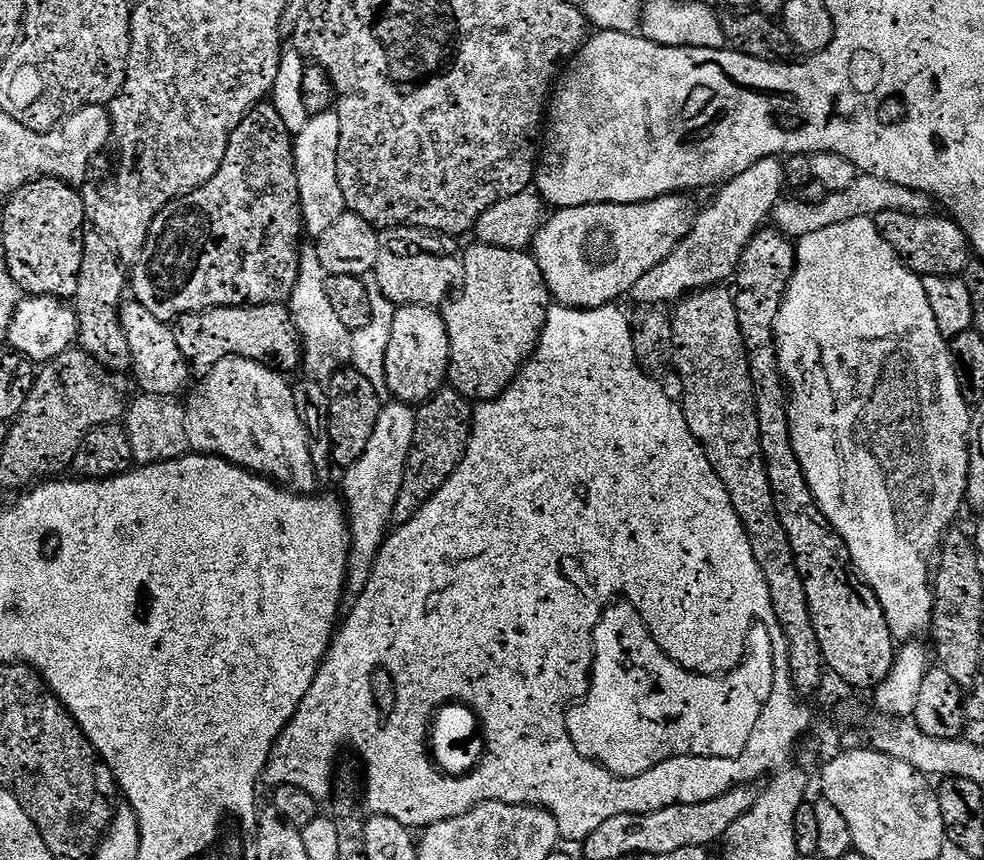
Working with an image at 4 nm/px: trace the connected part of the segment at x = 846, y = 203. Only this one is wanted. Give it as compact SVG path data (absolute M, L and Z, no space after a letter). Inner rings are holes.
M857 175L856 181L844 192L833 192L823 197L821 204L811 208L800 200L788 200L777 204L774 213L775 227L789 238L799 238L818 228L825 228L838 222L846 222L854 218L867 216L875 218L883 212L901 212L907 216L927 216L933 211L934 201L924 192L915 192L906 186L898 186L894 182L886 182L882 178ZM788 200L788 201L787 201Z

